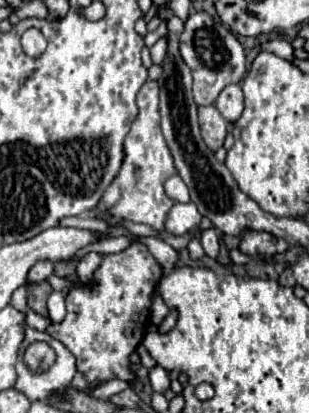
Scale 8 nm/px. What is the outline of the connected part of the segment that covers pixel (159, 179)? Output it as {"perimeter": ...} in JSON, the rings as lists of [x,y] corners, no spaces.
{"perimeter":[[[146,81],[144,87],[138,93],[138,117],[132,123],[130,133],[124,139],[124,161],[110,183],[108,191],[104,191],[96,215],[106,217],[118,217],[118,219],[130,219],[134,223],[144,223],[154,227],[156,231],[166,229],[166,217],[174,205],[174,201],[166,195],[164,183],[170,179],[176,169],[172,155],[168,151],[168,145],[160,131],[160,113],[158,113],[158,83]]]}

